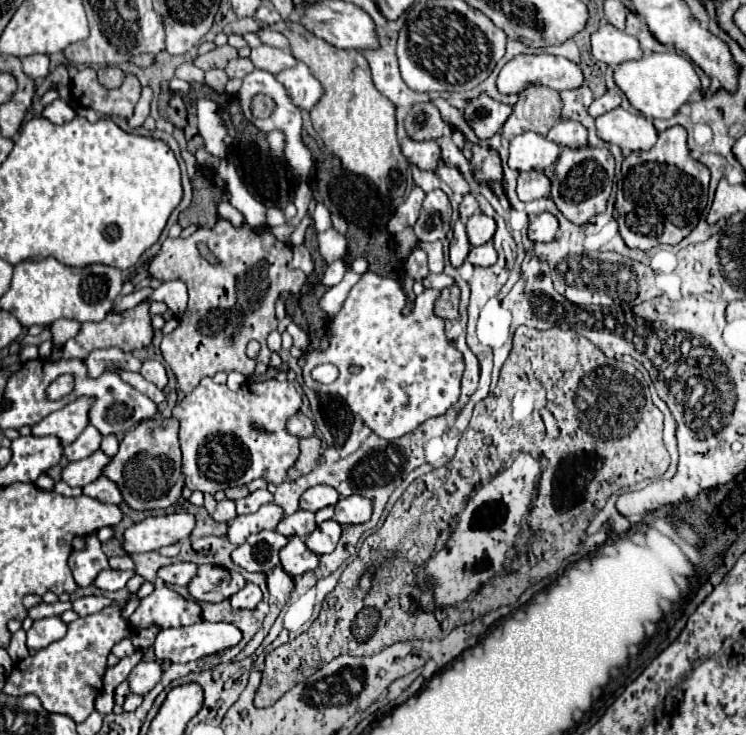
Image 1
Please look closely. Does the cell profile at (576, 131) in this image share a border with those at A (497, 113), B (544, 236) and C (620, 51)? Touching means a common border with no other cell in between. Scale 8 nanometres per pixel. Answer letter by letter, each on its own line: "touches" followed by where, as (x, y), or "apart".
A: apart
B: apart
C: apart

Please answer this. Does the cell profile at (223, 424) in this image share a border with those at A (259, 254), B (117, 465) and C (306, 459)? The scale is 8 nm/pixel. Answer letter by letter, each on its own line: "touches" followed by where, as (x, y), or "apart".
A: touches (197, 384)
B: touches (180, 448)
C: touches (296, 459)

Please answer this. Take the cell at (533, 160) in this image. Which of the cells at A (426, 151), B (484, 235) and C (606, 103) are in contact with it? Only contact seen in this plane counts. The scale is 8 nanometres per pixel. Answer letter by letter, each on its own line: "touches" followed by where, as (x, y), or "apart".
A: apart
B: apart
C: apart

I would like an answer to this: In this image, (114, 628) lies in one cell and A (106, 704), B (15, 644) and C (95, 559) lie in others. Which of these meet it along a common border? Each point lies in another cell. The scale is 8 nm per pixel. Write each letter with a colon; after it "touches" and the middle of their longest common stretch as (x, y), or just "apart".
A: touches (94, 700)
B: touches (21, 660)
C: apart

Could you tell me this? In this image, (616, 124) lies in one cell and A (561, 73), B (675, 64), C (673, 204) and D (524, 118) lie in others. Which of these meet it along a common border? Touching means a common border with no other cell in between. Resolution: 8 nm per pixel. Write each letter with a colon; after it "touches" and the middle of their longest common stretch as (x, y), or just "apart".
A: apart
B: touches (643, 115)
C: touches (650, 147)
D: apart

